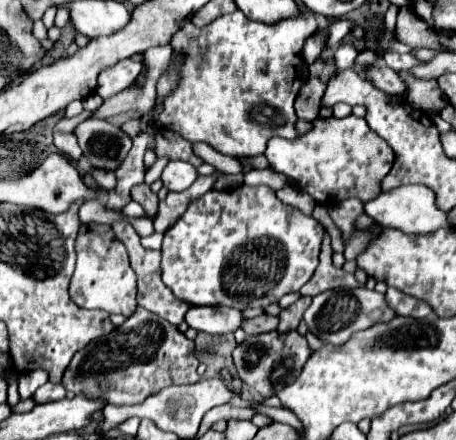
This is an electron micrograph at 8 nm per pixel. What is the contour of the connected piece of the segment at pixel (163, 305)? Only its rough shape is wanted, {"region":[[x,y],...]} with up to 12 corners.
{"region":[[127,217],[113,223],[137,273],[139,307],[179,325],[189,303],[161,281],[161,251],[145,249]]}

